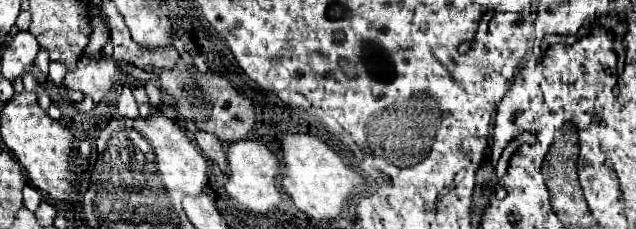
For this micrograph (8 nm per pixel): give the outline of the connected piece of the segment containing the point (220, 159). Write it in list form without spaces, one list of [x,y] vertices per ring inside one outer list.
[[[197,130],[197,132],[195,132],[195,142],[197,142],[197,146],[201,148],[201,152],[205,154],[205,158],[213,160],[213,162],[227,174],[227,156],[225,156],[223,144],[219,146],[219,138],[217,138],[215,134]]]

